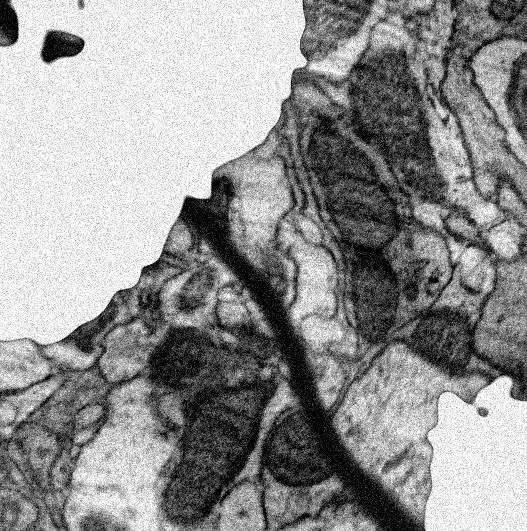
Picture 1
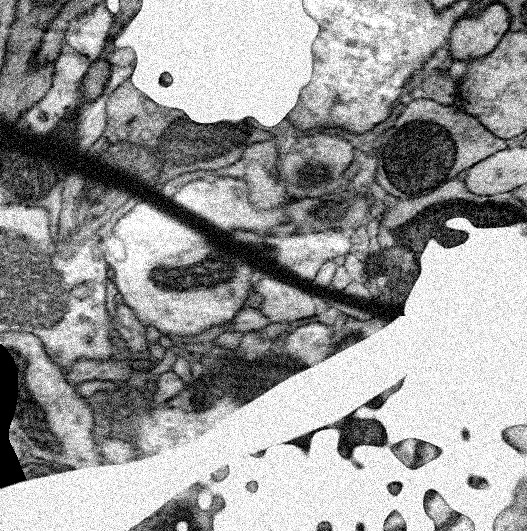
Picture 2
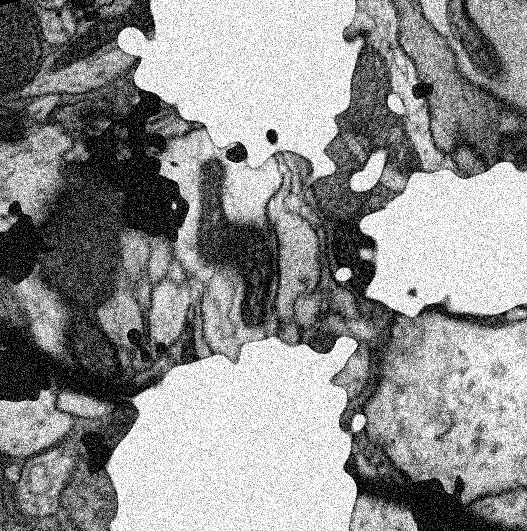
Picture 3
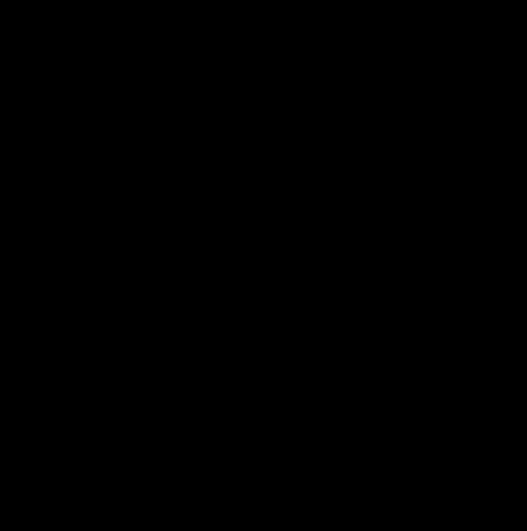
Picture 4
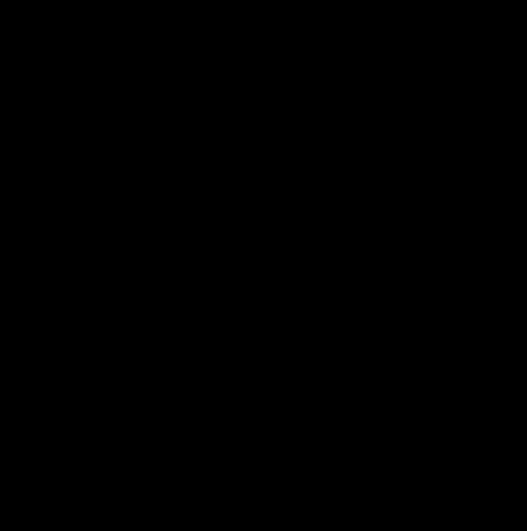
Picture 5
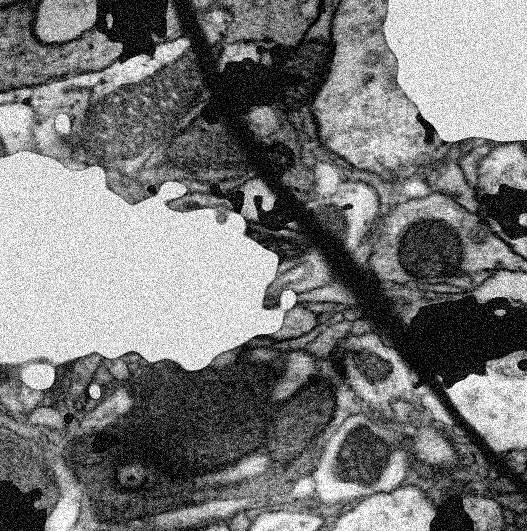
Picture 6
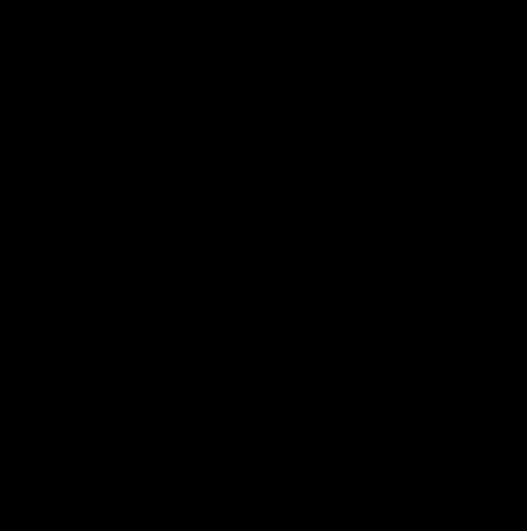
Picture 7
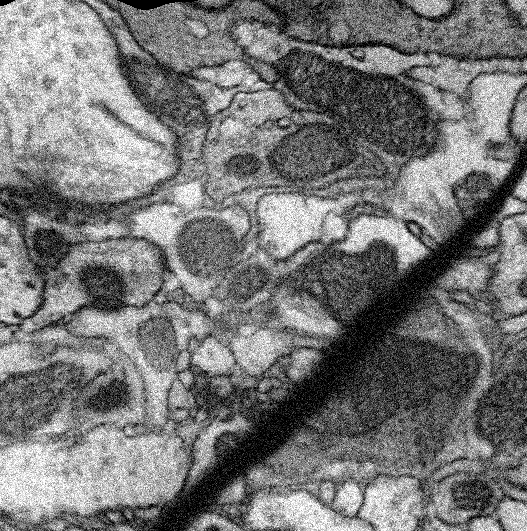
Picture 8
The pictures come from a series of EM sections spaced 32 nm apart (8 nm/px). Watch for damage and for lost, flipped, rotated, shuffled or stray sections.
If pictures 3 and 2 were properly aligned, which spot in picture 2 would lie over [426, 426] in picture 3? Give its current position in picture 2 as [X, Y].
[365, 66]

